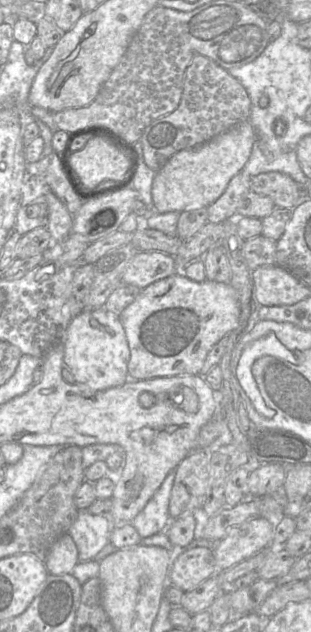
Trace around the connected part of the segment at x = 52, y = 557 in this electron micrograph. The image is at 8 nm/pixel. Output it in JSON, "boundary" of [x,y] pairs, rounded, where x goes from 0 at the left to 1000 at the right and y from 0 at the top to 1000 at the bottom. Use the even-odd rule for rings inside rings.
{"boundary":[[[222,843],[186,851],[141,883],[158,910],[177,911],[232,908],[251,889],[251,869]]]}

